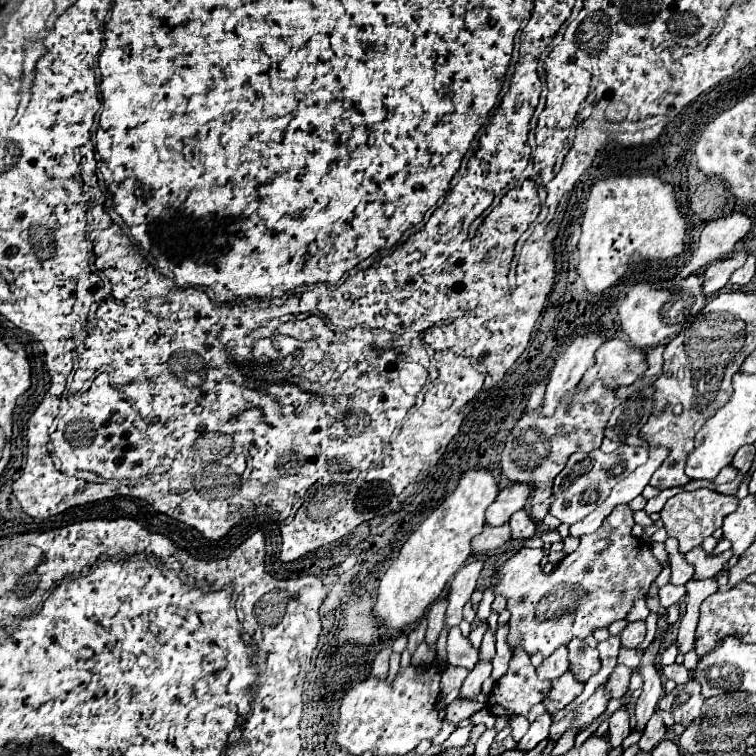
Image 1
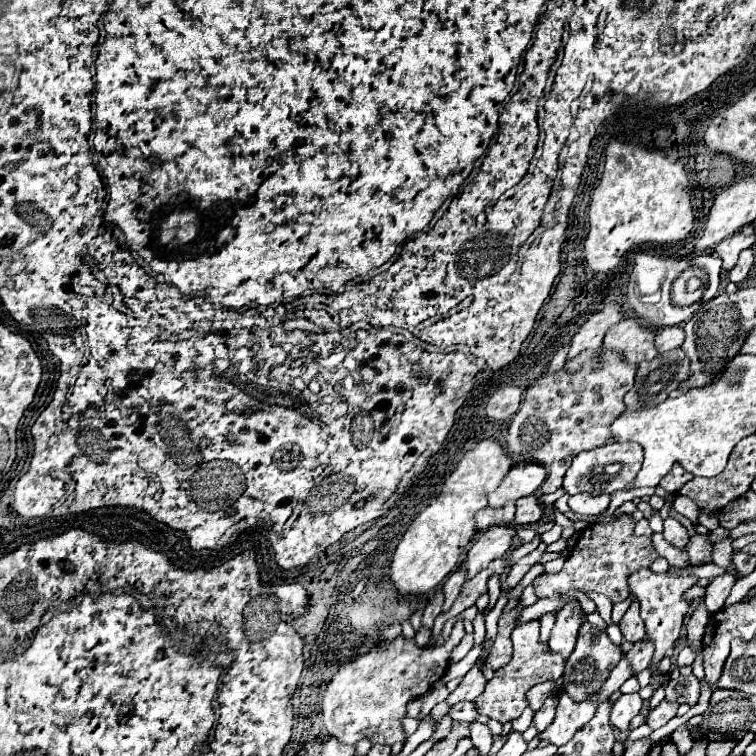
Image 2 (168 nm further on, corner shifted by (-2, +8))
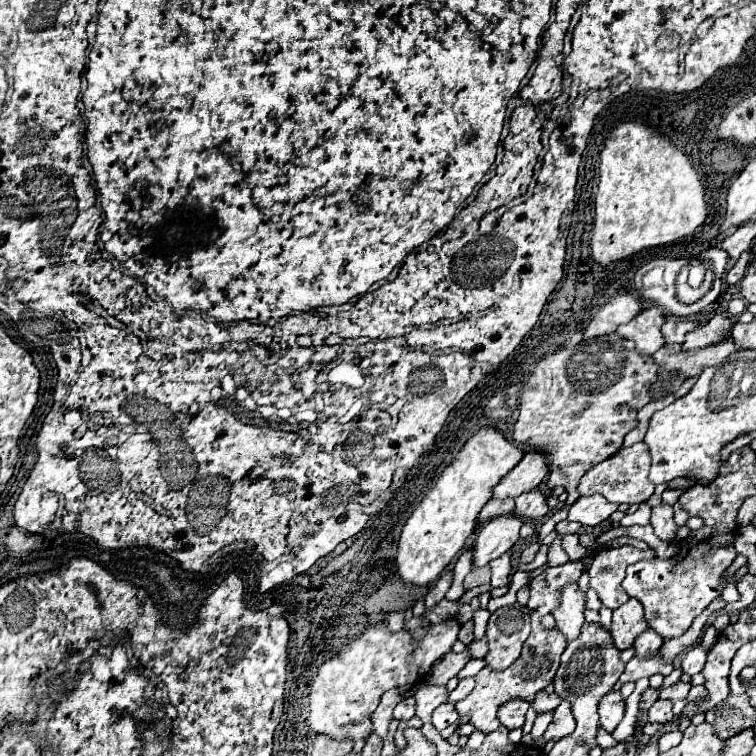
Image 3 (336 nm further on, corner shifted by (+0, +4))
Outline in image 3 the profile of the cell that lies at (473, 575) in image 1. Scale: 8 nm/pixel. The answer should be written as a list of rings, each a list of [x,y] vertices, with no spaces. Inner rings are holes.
[[[503,515],[491,519],[477,535],[473,549],[473,565],[481,567],[489,561],[501,557],[507,549],[511,549],[519,539],[519,529],[523,521],[515,515]]]

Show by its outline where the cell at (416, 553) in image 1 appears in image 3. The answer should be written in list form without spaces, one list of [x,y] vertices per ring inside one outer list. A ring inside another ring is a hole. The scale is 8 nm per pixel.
[[[481,427],[467,439],[457,457],[443,469],[435,487],[423,497],[403,525],[397,547],[397,567],[405,583],[431,585],[441,575],[475,531],[477,515],[493,495],[491,489],[523,459],[523,455],[525,449],[509,441],[495,427]]]

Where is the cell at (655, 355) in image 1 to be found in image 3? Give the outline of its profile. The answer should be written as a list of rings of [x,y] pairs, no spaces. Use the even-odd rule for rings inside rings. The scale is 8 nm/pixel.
[[[713,313],[701,315],[697,319],[675,319],[675,317],[667,317],[665,325],[663,325],[663,337],[667,343],[683,343],[685,335],[689,331],[693,331],[695,327],[699,327],[699,323],[705,323]]]

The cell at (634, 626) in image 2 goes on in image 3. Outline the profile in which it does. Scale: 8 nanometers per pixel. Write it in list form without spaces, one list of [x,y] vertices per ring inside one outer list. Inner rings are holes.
[[[629,599],[619,609],[613,611],[613,623],[611,623],[611,637],[615,641],[615,647],[619,651],[633,645],[635,637],[647,627],[647,621],[643,617],[643,605],[637,599]]]

